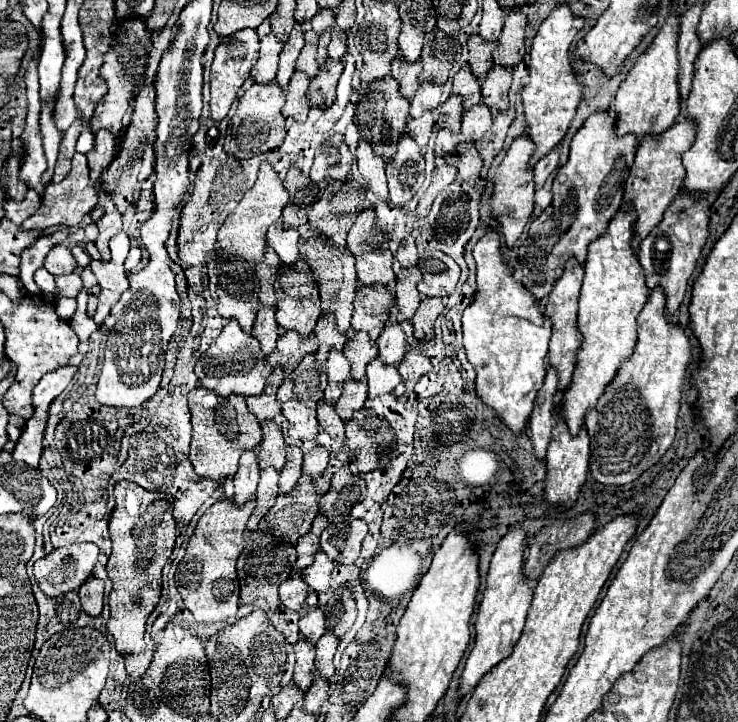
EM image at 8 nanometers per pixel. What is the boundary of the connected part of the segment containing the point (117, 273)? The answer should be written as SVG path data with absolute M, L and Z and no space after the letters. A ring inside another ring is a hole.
M92 260L88 268L98 278L98 284L102 288L100 306L98 306L96 316L94 316L94 322L100 326L104 322L104 318L108 316L110 308L118 302L120 294L124 290L128 290L128 284L124 284L124 268L120 270L120 264L114 262L114 260L108 260L108 262Z

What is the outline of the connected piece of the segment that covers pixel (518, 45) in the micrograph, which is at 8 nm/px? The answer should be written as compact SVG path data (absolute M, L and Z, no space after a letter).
M522 12L508 14L504 30L498 38L498 48L494 50L494 64L504 68L514 68L524 58L524 30L526 16Z

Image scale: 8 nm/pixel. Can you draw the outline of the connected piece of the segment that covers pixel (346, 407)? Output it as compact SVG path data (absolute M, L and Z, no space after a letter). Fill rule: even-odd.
M348 378L344 382L344 390L342 390L342 396L340 400L334 404L338 416L344 420L344 422L350 422L354 412L362 410L364 402L366 402L366 394L368 394L368 386L364 380L354 380L354 378Z

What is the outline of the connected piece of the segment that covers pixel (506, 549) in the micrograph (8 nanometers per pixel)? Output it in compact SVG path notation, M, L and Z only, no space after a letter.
M512 526L512 530L508 530L508 534L500 540L500 546L496 546L496 552L492 556L490 570L488 570L488 584L482 594L482 602L474 624L476 642L466 660L466 668L460 680L460 694L466 694L470 688L474 688L480 682L480 678L492 666L508 658L512 654L512 646L518 642L522 634L526 614L534 594L524 570L524 548L526 548L526 532L522 530L522 526Z

